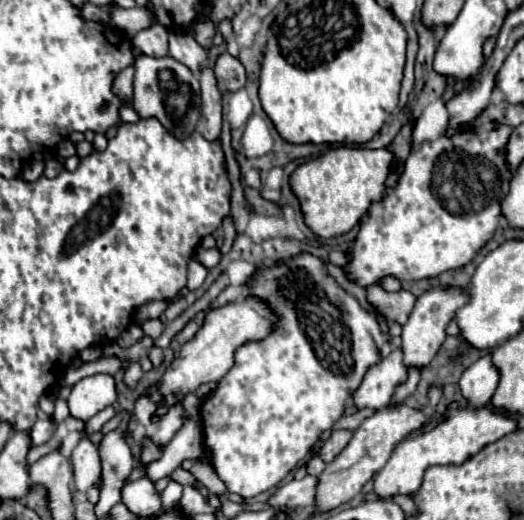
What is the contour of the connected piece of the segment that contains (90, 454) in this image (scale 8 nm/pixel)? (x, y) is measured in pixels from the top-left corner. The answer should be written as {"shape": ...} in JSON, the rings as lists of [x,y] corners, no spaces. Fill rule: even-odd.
{"shape":[[[82,439],[72,451],[72,471],[74,471],[74,485],[80,493],[84,493],[90,503],[98,501],[98,483],[102,481],[102,465],[98,447],[90,439]]]}

